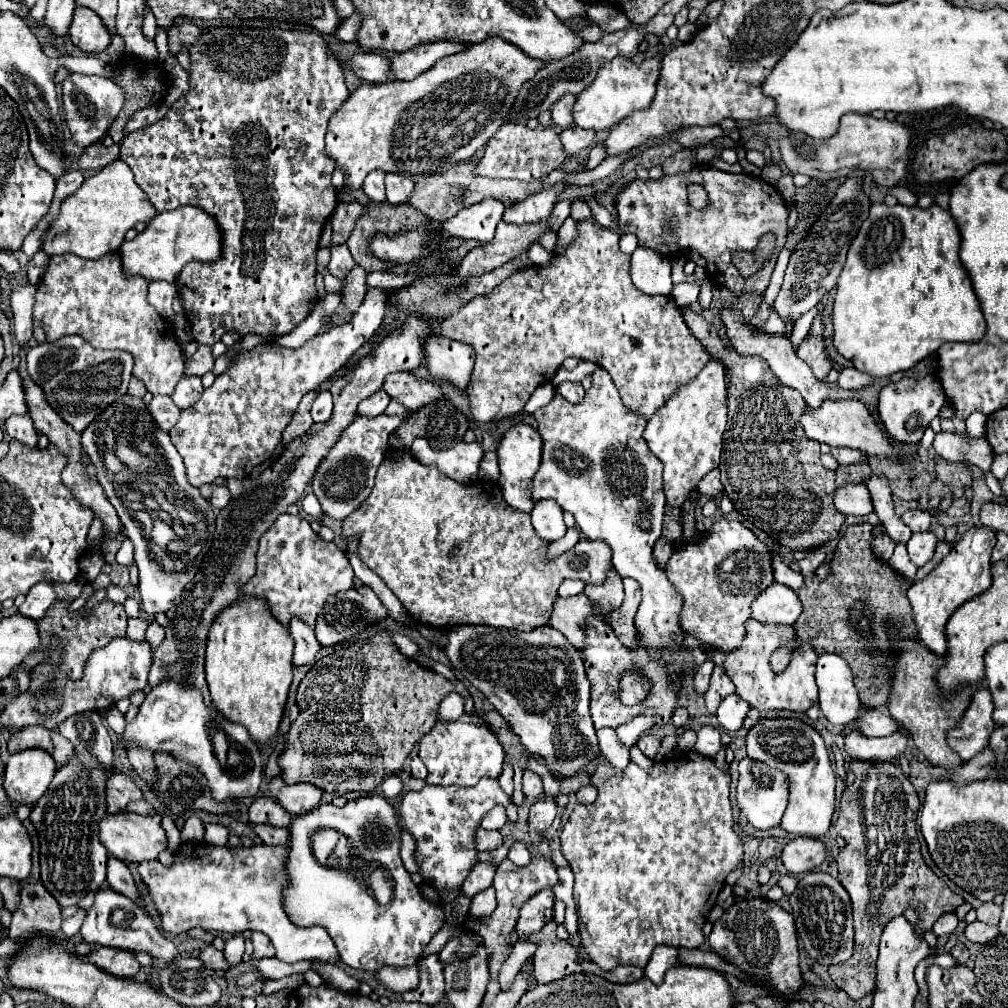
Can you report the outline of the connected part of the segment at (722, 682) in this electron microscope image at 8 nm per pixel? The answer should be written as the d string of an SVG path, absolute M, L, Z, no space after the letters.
M715 666L713 668L713 674L711 674L711 686L705 694L705 702L707 702L707 710L711 714L717 712L717 706L721 704L721 700L729 694L735 692L735 686L731 682L731 678L725 674L725 670L721 666Z

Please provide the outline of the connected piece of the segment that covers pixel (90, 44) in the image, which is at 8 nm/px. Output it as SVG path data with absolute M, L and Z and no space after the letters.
M81 6L75 8L69 36L79 50L89 54L105 50L111 42L111 34L107 34L107 28L99 20L99 16L93 10L87 10Z

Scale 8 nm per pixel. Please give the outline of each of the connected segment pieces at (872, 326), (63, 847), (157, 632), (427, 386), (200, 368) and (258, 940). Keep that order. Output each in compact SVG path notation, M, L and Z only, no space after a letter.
M875 202L869 218L851 242L847 262L837 280L833 304L833 344L837 352L851 360L857 370L883 378L913 368L945 342L977 342L983 338L983 312L971 278L959 260L959 244L957 224L941 206L933 204L923 210L919 206L897 204L889 208L883 202Z
M81 712L67 718L59 726L59 732L75 746L75 756L71 758L69 764L61 766L55 772L51 786L35 804L31 820L37 828L41 844L41 880L47 886L47 890L53 894L53 898L61 904L61 908L67 908L67 906L77 906L87 892L99 890L105 882L109 852L99 842L99 820L107 816L107 780L113 772L113 746L109 732L103 726L103 718L97 712Z
M151 622L149 628L147 628L147 636L145 638L147 638L147 642L151 642L153 648L157 648L165 640L165 628L161 624L157 624L157 622Z
M393 372L385 378L383 390L407 410L417 410L443 396L441 388L431 380L417 378L411 372Z
M199 346L199 350L185 362L185 376L203 376L213 368L213 356L209 346Z
M253 932L251 934L251 942L253 942L253 958L261 960L261 958L271 958L275 956L275 950L269 942L269 938L263 932Z

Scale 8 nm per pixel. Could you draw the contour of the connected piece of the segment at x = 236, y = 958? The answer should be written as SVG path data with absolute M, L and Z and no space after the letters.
M233 936L231 940L227 940L223 954L225 954L227 964L237 966L241 962L241 956L243 956L243 936Z

